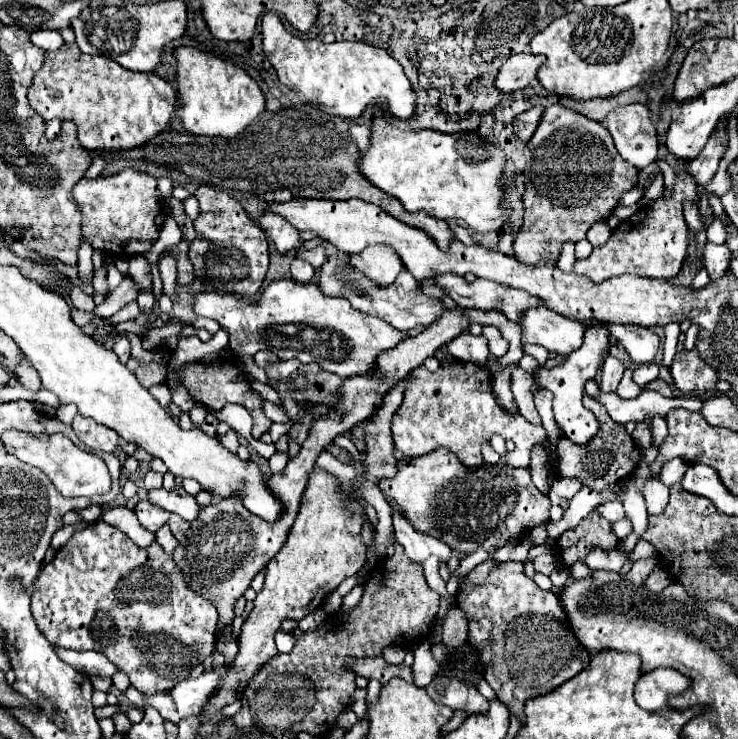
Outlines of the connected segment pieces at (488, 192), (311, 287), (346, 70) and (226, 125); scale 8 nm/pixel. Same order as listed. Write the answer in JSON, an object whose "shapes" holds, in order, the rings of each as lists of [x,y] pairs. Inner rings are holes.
{"shapes":[[[[374,105],[374,125],[372,125],[372,141],[370,147],[364,149],[358,157],[358,171],[374,183],[374,187],[382,189],[384,193],[396,197],[406,211],[420,211],[424,209],[436,219],[450,221],[458,219],[464,221],[468,229],[488,233],[500,229],[508,219],[508,209],[502,207],[502,177],[504,169],[504,151],[498,145],[490,145],[482,141],[474,133],[440,133],[434,129],[398,129],[386,121],[382,115],[382,105]]],[[[292,279],[272,281],[256,303],[246,303],[234,293],[198,293],[194,313],[218,321],[228,333],[228,347],[236,355],[272,351],[280,361],[314,361],[324,371],[342,379],[372,373],[378,353],[402,341],[402,331],[396,331],[390,323],[354,309],[342,297],[324,295],[316,283],[298,283]]],[[[274,13],[262,17],[262,45],[280,83],[292,89],[300,101],[308,105],[326,109],[330,115],[356,119],[374,99],[380,97],[386,101],[392,117],[410,119],[414,115],[416,93],[412,83],[404,75],[402,65],[384,49],[352,41],[334,41],[326,45],[320,39],[298,39],[286,31],[280,17]]],[[[176,47],[174,57],[176,57],[176,85],[182,105],[178,109],[178,119],[184,131],[192,135],[236,137],[262,111],[266,111],[260,87],[240,67],[226,63],[214,55],[202,53],[196,47]]]]}

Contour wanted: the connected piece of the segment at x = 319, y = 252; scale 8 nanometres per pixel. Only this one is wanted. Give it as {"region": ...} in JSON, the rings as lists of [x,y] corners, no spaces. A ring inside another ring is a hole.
{"region":[[[316,245],[312,251],[304,251],[304,253],[298,253],[298,257],[300,259],[304,259],[304,261],[308,261],[312,267],[322,267],[322,263],[326,261],[326,249],[324,249],[324,245]]]}

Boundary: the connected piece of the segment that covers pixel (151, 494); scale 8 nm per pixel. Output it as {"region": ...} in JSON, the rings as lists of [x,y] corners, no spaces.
{"region":[[[178,485],[178,489],[174,489],[174,491],[166,491],[166,489],[148,491],[148,501],[164,507],[170,513],[178,513],[184,521],[198,519],[198,513],[202,509],[198,505],[198,501],[182,489],[182,485]]]}

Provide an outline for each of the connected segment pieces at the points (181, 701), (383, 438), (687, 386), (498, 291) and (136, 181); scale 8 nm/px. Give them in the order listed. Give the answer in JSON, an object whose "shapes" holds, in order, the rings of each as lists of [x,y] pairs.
{"shapes":[[[[210,657],[204,661],[204,673],[200,677],[190,677],[178,683],[170,695],[174,699],[176,711],[180,717],[190,717],[190,715],[200,715],[202,707],[210,699],[210,695],[216,693],[220,685],[220,673],[210,667]]],[[[400,381],[396,383],[396,387],[392,387],[392,391],[384,397],[384,403],[378,407],[378,411],[364,423],[368,435],[368,455],[364,459],[364,475],[370,481],[380,481],[382,477],[390,477],[398,471],[396,467],[396,457],[392,455],[392,435],[390,435],[390,419],[394,415],[394,411],[400,407],[402,399],[404,399],[404,387],[408,385],[408,381]]],[[[682,349],[670,367],[670,375],[674,381],[674,387],[682,391],[684,395],[694,395],[694,397],[704,397],[706,393],[716,391],[716,381],[718,375],[716,371],[702,361],[696,349],[686,351]]],[[[442,275],[438,285],[460,305],[468,309],[482,309],[482,311],[498,311],[506,315],[510,321],[522,319],[522,311],[530,307],[544,305],[542,299],[532,297],[526,291],[518,291],[512,287],[504,287],[494,281],[476,279],[474,283],[466,283],[460,275]]],[[[124,169],[118,175],[80,179],[74,187],[74,199],[82,213],[82,237],[102,253],[110,255],[144,255],[158,241],[166,219],[166,209],[154,199],[156,179],[134,169]]]]}

